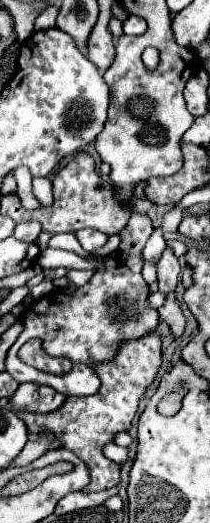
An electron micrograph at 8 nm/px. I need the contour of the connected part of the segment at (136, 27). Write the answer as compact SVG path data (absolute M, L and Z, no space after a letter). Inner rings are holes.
M130 16L126 22L124 22L124 34L132 34L132 36L140 36L146 32L146 22L138 16Z

